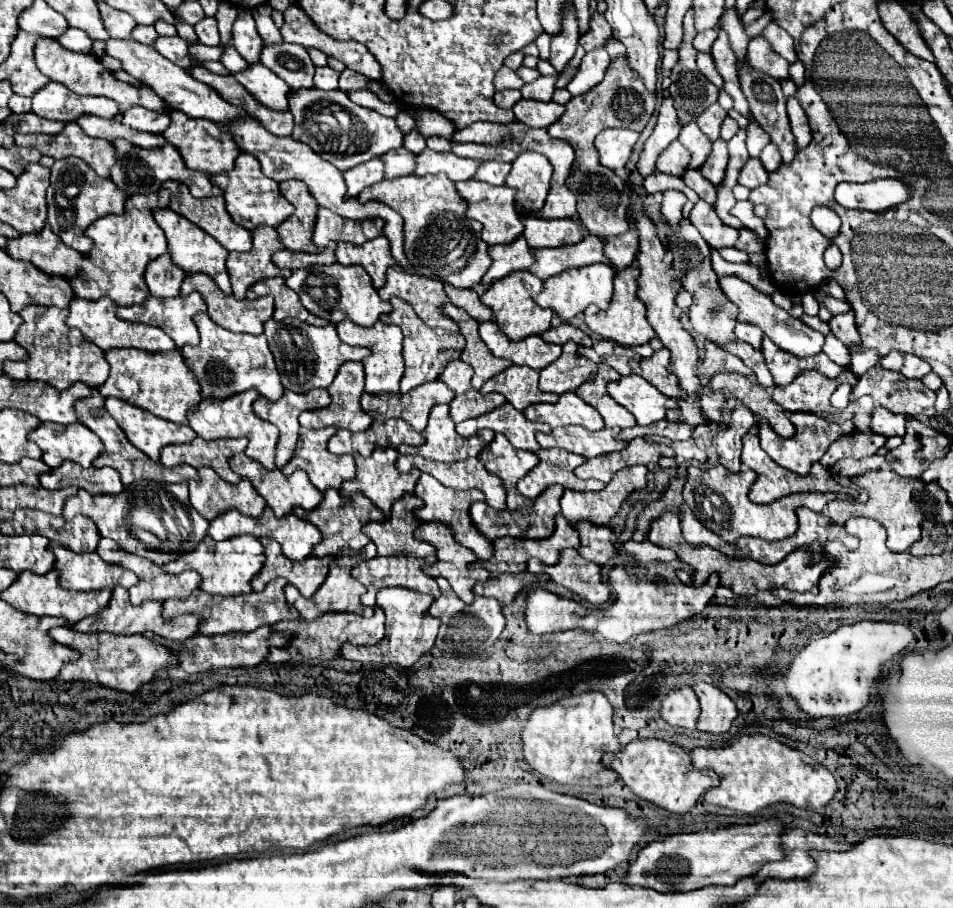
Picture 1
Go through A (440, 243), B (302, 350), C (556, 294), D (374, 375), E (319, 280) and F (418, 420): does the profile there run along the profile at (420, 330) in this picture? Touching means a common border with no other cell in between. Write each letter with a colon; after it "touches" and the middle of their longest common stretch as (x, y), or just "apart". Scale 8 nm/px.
A: apart
B: apart
C: apart
D: touches (402, 348)
E: touches (387, 312)
F: touches (417, 385)

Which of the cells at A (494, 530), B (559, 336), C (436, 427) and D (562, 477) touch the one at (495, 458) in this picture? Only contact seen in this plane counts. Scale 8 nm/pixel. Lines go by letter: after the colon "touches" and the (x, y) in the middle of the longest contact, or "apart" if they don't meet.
A: touches (519, 510)
B: apart
C: touches (486, 445)
D: touches (523, 477)

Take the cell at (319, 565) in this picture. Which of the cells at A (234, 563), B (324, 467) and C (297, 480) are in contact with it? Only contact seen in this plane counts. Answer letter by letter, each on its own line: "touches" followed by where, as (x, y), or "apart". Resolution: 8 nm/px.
A: apart
B: apart
C: apart

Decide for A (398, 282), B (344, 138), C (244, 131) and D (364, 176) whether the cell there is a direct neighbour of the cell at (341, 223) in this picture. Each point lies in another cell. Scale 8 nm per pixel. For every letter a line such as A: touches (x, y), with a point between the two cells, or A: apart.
A: apart
B: apart
C: touches (343, 216)
D: apart

